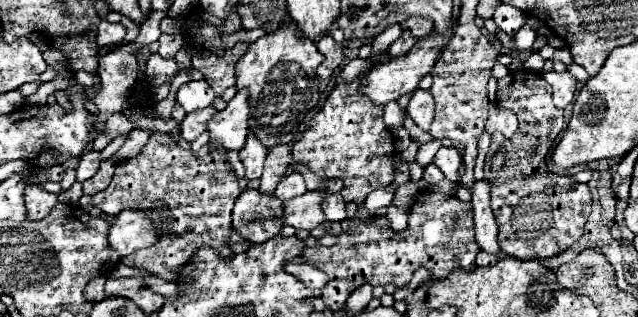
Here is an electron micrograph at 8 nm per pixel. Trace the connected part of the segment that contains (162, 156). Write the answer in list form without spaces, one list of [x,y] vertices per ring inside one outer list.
[[[152,131],[150,141],[142,149],[140,155],[132,159],[122,159],[116,163],[116,173],[110,181],[110,185],[104,191],[98,191],[92,195],[92,207],[98,207],[106,215],[116,216],[125,209],[142,209],[150,221],[156,221],[156,233],[158,233],[158,243],[152,245],[150,249],[136,251],[134,255],[122,257],[120,263],[124,265],[134,265],[134,267],[146,267],[148,271],[154,271],[158,277],[166,281],[174,281],[174,271],[186,263],[194,251],[200,245],[210,245],[216,251],[222,253],[232,253],[228,247],[228,233],[230,233],[230,223],[232,223],[232,207],[236,197],[242,193],[238,187],[236,175],[232,167],[226,161],[226,151],[224,149],[210,149],[210,145],[204,145],[200,151],[184,151],[172,137],[172,133],[160,133]]]

